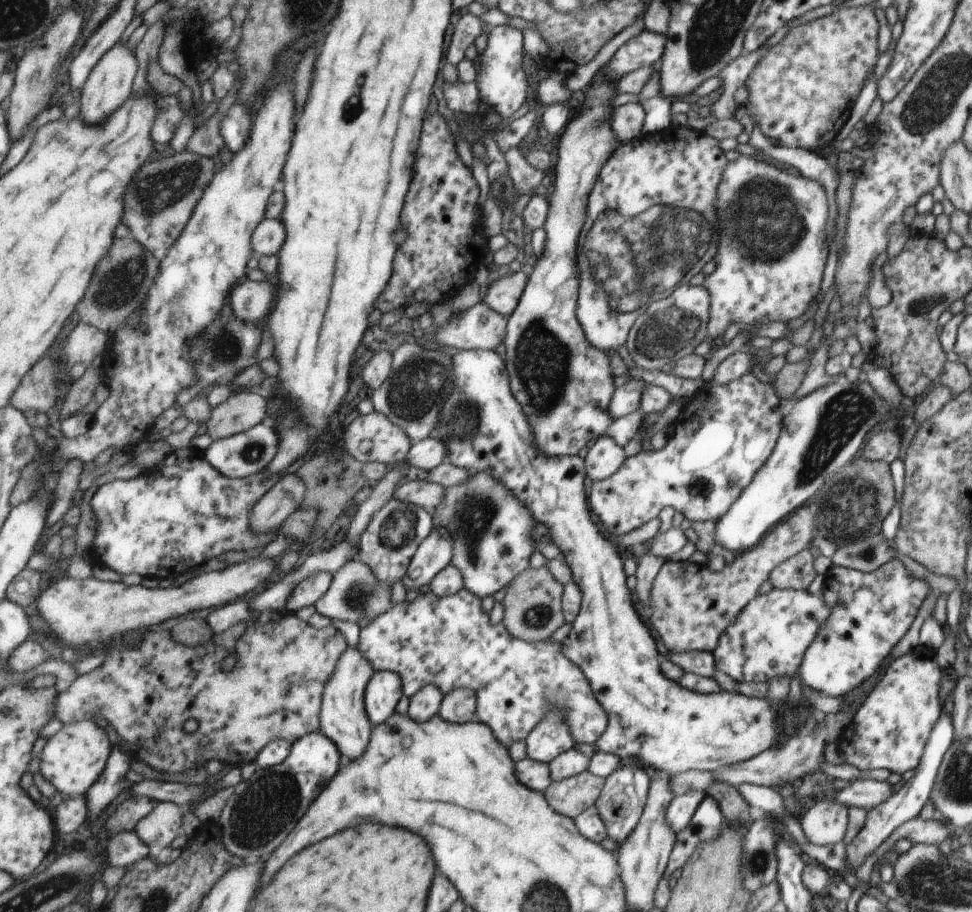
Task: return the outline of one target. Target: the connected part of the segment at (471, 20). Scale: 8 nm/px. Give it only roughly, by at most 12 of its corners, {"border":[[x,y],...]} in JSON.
{"border":[[464,14],[457,20],[445,60],[457,64],[465,49],[490,27]]}

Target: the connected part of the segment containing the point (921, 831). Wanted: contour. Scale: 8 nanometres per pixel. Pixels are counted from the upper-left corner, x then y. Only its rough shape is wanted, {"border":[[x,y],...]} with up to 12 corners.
{"border":[[919,815],[902,822],[861,864],[868,879],[876,860],[900,838],[936,846],[949,836],[943,823]]}

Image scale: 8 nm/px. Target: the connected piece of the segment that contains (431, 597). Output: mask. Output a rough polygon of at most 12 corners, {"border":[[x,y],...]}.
{"border":[[467,589],[404,599],[359,631],[408,698],[470,688],[506,747],[557,711],[576,744],[607,728],[549,639],[491,626]]}

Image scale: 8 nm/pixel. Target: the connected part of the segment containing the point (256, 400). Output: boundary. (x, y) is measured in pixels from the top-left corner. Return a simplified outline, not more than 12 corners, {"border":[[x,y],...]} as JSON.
{"border":[[245,391],[211,412],[214,440],[261,424],[267,400]]}

